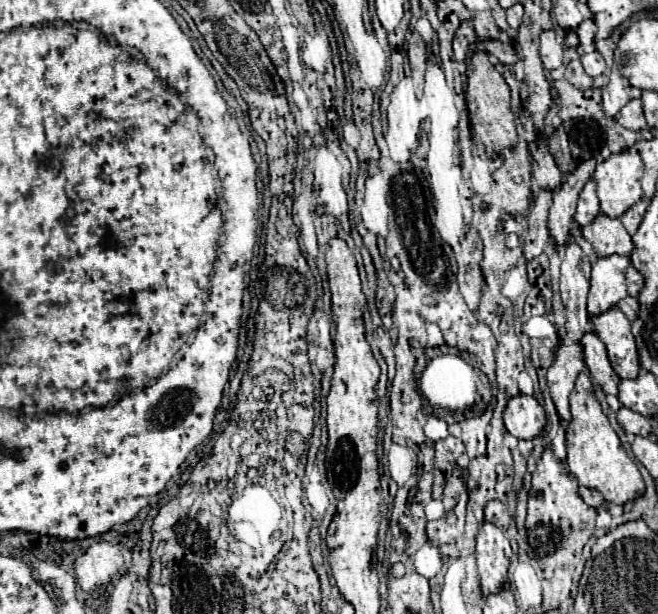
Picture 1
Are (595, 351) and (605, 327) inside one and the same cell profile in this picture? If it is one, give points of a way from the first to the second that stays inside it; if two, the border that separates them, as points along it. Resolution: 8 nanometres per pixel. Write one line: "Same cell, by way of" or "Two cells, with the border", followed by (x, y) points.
Two cells, with the border (592, 331), (604, 342), (608, 359), (614, 371), (621, 377), (621, 380)

